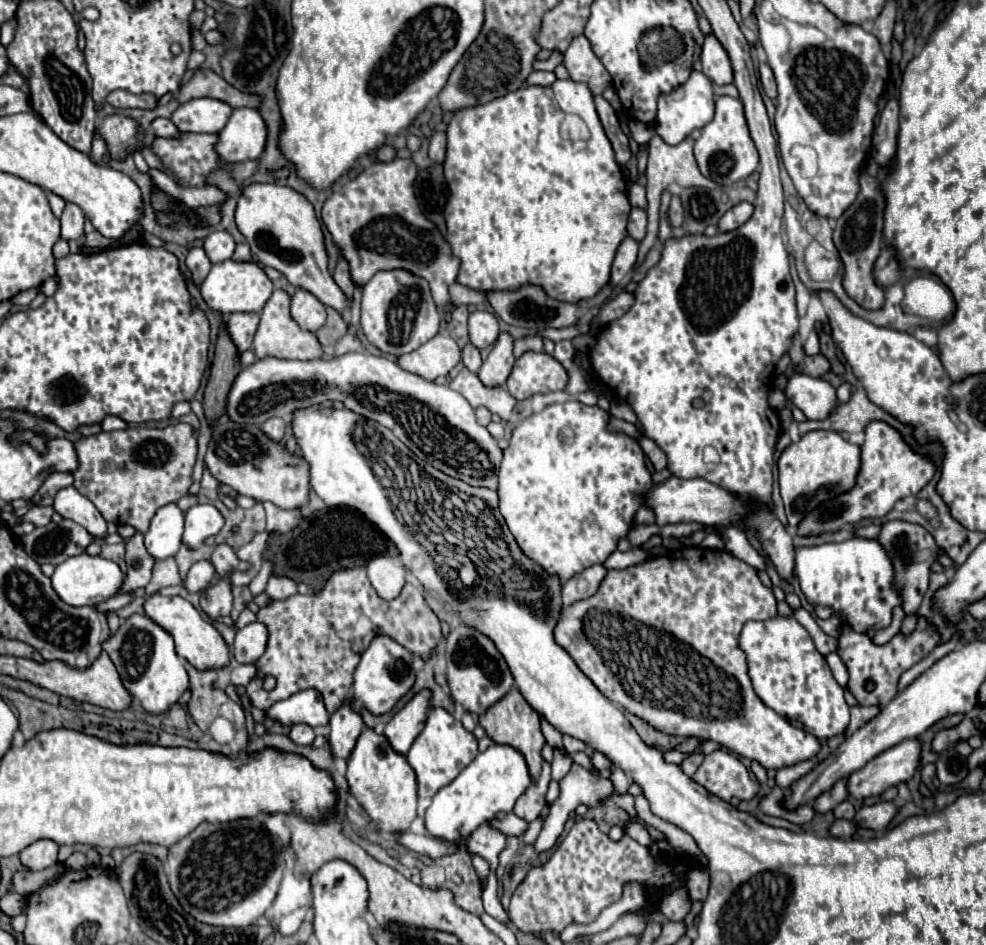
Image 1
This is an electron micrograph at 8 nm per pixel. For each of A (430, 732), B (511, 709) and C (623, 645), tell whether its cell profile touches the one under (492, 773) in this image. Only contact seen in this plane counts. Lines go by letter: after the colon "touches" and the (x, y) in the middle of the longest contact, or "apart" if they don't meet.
A: touches (448, 784)
B: touches (520, 753)
C: apart

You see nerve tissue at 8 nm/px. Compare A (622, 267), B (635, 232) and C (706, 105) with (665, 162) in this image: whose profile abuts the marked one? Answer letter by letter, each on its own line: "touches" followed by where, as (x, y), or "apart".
A: touches (637, 254)
B: touches (645, 227)
C: touches (671, 145)

